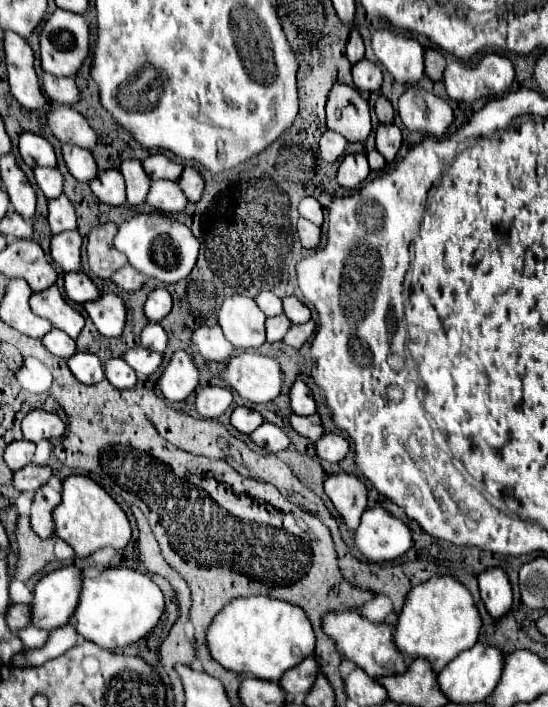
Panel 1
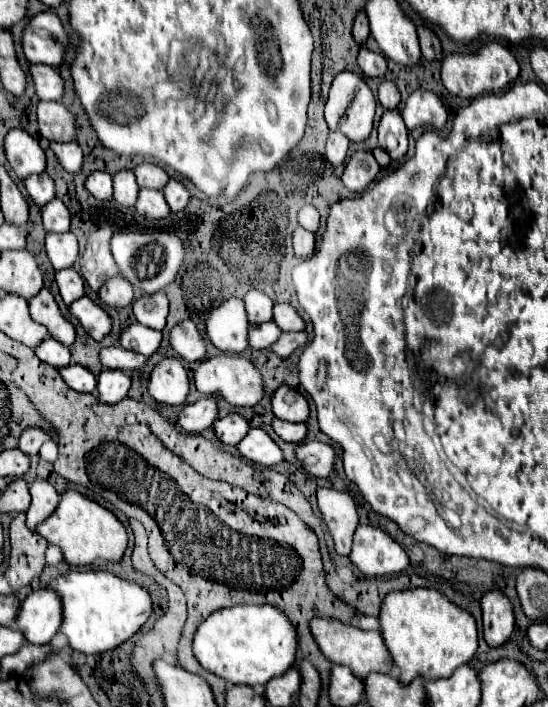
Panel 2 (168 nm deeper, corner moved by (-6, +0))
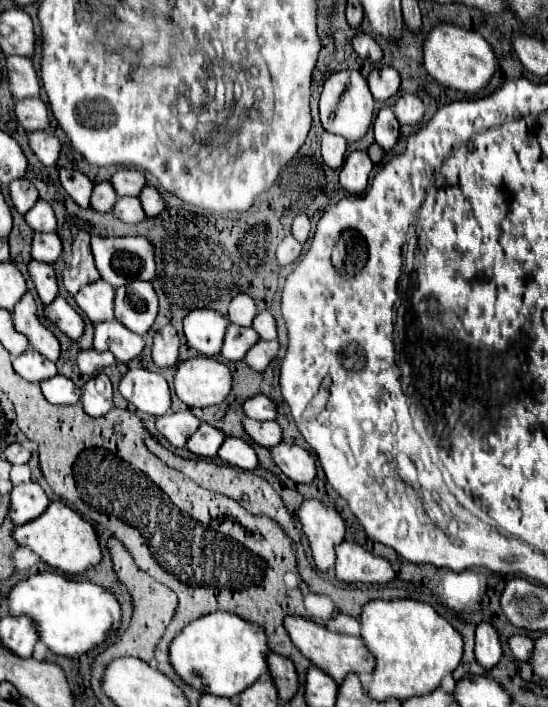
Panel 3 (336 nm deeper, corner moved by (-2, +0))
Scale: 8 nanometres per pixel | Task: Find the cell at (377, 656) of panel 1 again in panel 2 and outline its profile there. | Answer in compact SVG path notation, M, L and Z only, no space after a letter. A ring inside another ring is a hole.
M314 617L310 623L310 629L312 629L312 637L316 639L316 645L320 647L324 657L328 657L336 665L350 667L352 675L358 679L366 679L366 675L372 671L390 673L394 667L380 631L362 631L352 625L344 625L338 619L326 619L326 617Z

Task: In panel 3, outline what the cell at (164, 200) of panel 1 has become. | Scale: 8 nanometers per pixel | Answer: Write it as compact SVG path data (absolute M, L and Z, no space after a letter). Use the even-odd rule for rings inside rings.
M120 197L114 207L114 215L124 223L140 223L146 219L142 203L138 197Z

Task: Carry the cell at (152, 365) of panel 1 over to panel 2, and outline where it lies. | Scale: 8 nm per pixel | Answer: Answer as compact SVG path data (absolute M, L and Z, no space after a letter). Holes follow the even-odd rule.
M118 345L104 347L100 349L98 355L100 363L108 369L120 369L120 371L132 371L132 369L142 369L146 365L146 357L128 349L122 349Z

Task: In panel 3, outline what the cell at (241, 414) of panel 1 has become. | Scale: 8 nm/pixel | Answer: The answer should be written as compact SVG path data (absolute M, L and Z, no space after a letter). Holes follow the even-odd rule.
M202 423L198 427L198 431L188 439L186 447L196 453L196 455L202 455L202 457L216 457L218 455L218 449L222 447L226 435L224 431L208 425L208 423Z

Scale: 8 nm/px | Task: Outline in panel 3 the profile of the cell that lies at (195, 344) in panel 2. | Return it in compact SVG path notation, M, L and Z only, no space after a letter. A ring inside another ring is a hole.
M174 325L162 327L152 345L152 357L154 363L160 367L176 367L178 365L178 353L180 353L180 337L174 329Z

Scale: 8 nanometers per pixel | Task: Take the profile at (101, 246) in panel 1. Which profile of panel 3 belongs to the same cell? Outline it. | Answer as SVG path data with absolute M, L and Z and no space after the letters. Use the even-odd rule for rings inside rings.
M80 231L74 239L72 247L72 261L62 273L62 283L68 293L76 295L84 285L94 283L100 279L100 273L94 265L94 255L90 249L90 233Z

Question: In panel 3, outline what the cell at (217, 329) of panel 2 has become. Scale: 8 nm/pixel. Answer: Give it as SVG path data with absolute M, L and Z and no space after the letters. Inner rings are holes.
M194 309L184 317L184 335L190 347L202 355L220 355L230 319L214 309Z

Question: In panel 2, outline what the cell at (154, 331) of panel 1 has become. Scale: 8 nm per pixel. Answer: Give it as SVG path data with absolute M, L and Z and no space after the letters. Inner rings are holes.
M130 323L118 335L120 347L124 347L124 349L130 347L130 351L136 351L144 357L150 357L160 347L160 339L162 339L160 331L154 331L150 327L140 325L140 323Z

